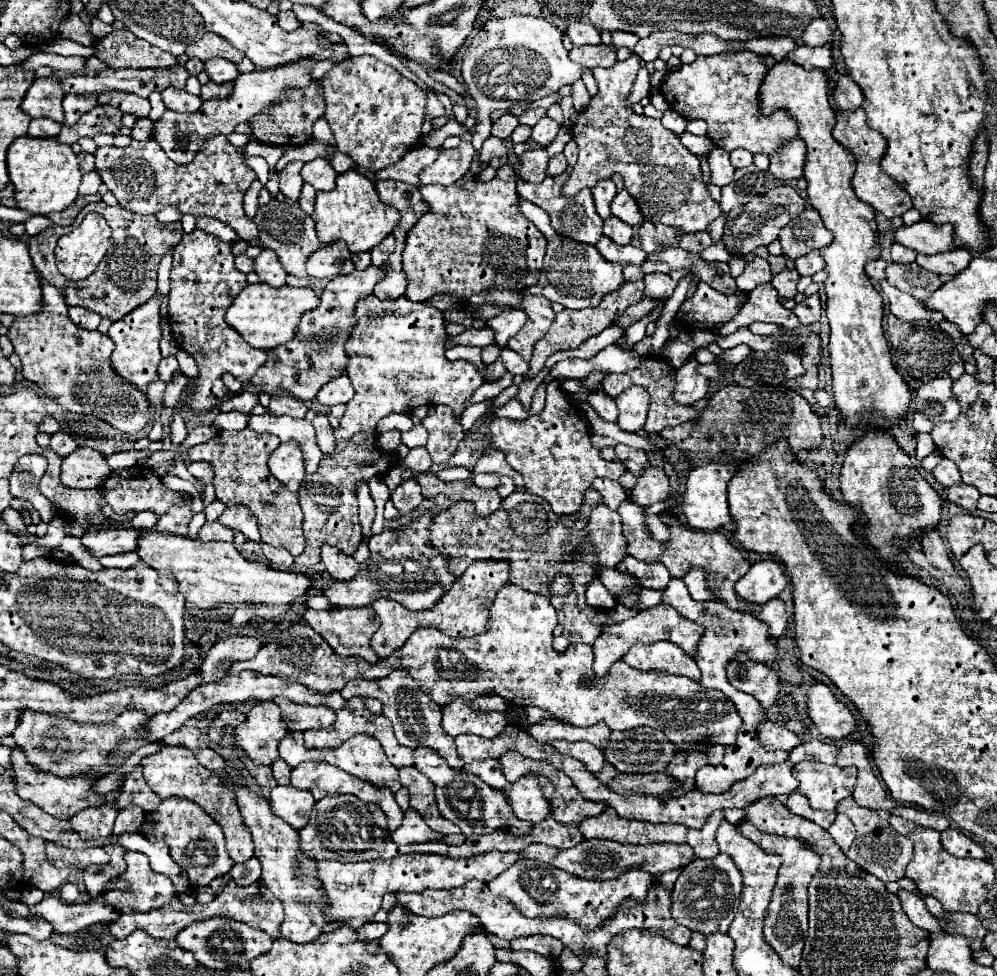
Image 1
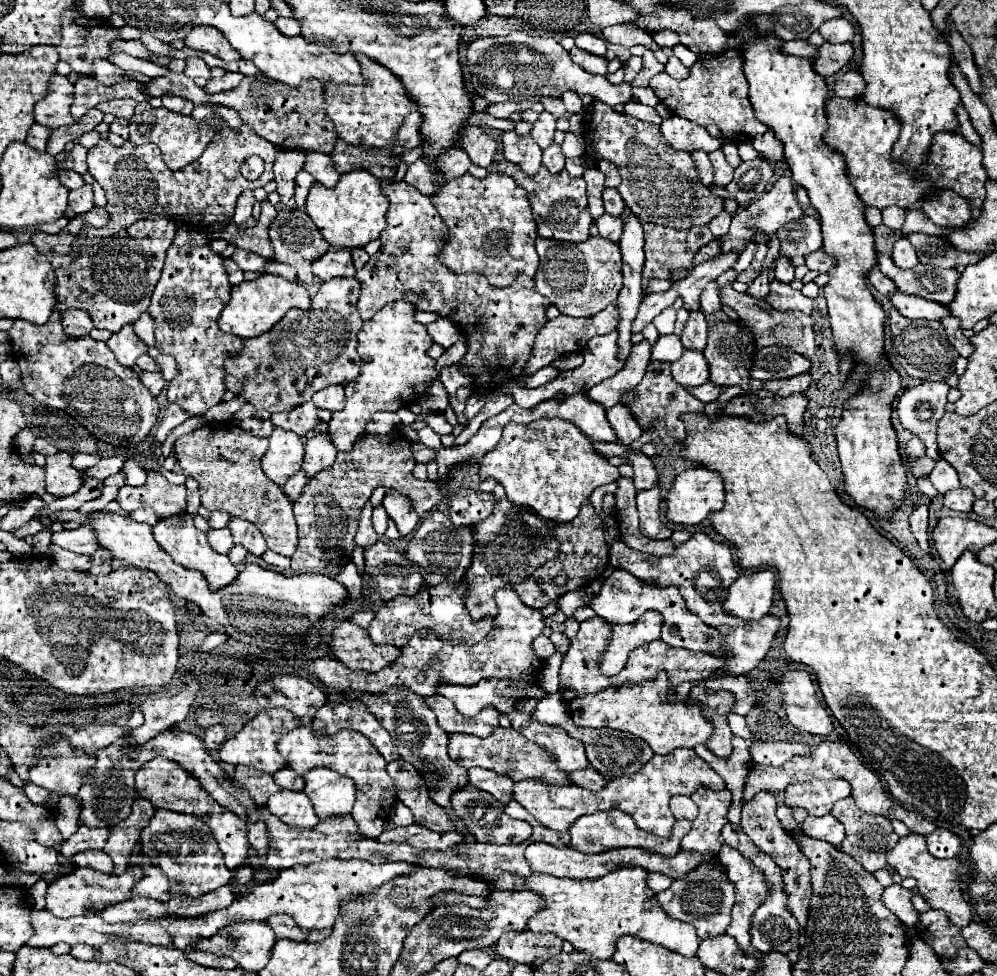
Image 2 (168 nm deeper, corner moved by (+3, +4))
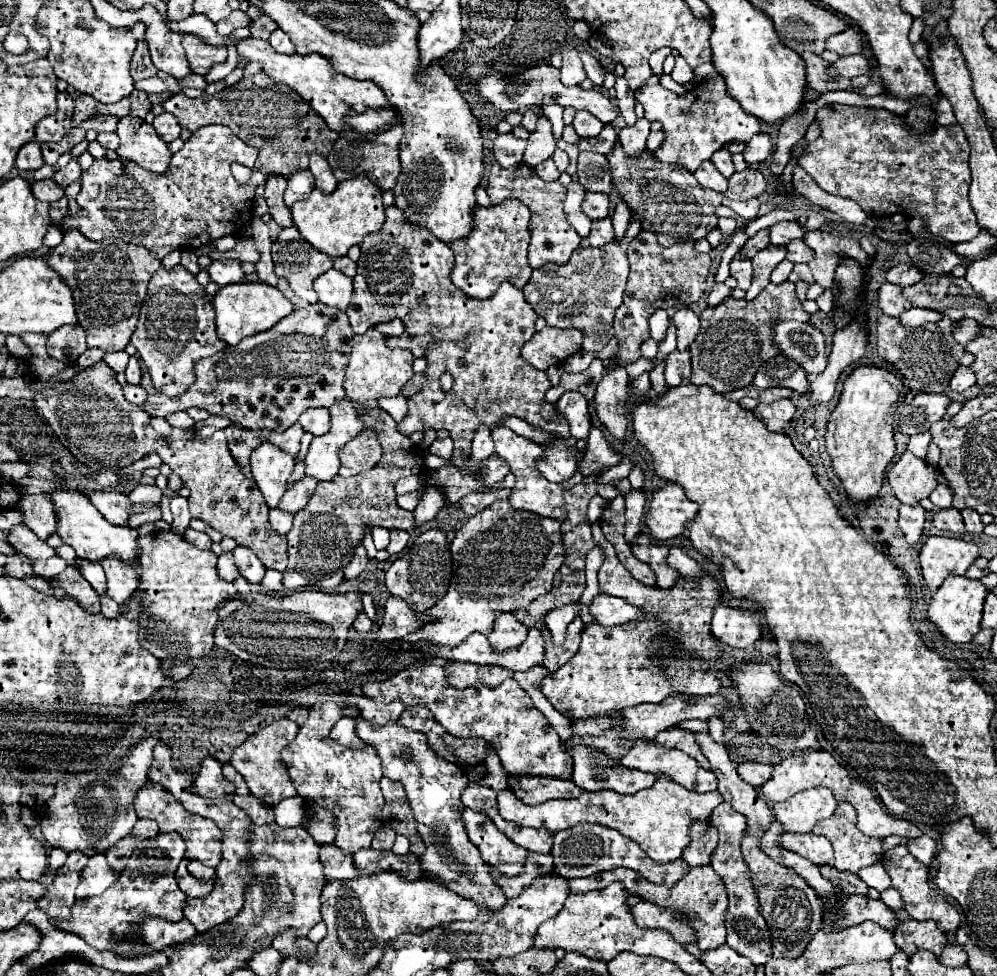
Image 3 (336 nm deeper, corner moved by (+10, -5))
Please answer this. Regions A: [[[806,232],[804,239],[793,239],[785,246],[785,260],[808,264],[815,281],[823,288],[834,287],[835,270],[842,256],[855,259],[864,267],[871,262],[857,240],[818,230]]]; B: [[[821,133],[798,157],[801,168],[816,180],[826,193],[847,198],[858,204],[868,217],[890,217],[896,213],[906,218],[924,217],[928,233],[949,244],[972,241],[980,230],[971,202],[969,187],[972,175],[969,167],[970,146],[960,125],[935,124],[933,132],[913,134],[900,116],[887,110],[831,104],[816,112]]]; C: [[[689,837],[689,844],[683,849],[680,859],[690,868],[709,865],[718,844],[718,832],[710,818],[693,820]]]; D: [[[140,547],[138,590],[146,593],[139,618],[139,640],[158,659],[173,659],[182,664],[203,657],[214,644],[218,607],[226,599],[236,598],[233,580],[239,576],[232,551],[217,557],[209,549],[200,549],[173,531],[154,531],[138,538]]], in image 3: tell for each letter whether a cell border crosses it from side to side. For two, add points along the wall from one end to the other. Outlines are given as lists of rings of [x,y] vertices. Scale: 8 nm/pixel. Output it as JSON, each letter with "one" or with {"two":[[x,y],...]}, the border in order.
{"A":{"two":[[804,239],[803,242],[813,252],[813,256],[808,261],[808,264]]},"B":"one","C":"one","D":{"two":[[218,557],[216,572],[222,578],[232,582]]}}

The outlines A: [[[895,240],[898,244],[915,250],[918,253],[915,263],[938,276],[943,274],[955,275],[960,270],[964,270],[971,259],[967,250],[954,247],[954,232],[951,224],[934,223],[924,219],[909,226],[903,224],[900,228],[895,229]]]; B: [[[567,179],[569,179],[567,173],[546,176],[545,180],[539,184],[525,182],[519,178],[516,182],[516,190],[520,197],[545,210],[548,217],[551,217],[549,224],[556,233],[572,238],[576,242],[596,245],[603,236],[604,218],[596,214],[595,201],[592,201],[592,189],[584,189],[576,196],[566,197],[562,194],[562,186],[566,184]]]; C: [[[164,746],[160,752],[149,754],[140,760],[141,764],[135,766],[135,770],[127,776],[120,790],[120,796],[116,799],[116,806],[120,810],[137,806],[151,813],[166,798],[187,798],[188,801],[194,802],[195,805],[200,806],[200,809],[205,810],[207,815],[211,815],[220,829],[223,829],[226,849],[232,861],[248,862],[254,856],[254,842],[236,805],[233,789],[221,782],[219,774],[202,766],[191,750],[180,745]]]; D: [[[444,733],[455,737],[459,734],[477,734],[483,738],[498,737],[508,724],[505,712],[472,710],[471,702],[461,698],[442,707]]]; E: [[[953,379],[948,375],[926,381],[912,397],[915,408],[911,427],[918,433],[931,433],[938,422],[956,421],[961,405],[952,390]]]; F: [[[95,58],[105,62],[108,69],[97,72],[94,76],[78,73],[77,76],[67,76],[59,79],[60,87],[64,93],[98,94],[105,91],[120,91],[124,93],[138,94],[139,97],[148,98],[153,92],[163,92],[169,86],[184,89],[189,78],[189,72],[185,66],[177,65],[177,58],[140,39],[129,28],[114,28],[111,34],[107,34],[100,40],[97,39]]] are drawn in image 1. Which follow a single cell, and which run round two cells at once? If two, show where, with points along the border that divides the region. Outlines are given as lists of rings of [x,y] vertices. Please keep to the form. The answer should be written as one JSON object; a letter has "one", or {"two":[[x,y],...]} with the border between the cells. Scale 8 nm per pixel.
{"A":{"two":[[954,248],[938,251],[933,254],[918,253]]},"B":"one","C":{"two":[[141,763],[144,780],[162,799]]},"D":"one","E":"one","F":{"two":[[176,65],[161,68],[108,68]]}}

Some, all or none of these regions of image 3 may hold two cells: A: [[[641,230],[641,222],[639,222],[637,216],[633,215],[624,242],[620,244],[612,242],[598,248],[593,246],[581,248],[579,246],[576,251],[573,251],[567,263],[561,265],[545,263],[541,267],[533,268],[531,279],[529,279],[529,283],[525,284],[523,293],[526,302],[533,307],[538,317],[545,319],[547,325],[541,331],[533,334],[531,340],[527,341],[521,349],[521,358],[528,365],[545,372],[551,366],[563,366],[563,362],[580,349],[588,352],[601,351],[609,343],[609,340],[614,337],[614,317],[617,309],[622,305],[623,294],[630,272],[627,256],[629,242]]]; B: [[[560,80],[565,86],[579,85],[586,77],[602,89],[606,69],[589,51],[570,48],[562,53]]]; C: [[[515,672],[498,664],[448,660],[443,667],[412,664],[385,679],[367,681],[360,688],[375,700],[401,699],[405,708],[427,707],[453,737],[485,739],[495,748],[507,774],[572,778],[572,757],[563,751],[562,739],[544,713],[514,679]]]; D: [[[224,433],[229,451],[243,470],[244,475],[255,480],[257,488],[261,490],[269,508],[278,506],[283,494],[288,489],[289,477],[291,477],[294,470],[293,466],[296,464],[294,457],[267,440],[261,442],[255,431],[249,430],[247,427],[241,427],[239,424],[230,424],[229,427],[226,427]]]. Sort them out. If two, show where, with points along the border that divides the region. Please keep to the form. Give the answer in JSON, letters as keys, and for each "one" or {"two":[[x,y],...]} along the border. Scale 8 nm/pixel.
{"A":{"two":[[547,324],[559,328],[576,328],[582,334],[581,348]]},"B":{"two":[[578,50],[578,57],[587,76]]},"C":{"two":[[443,667],[446,680],[460,689],[478,683],[497,686],[503,680],[513,678]]},"D":{"two":[[262,442],[249,455],[249,473],[252,477]]}}

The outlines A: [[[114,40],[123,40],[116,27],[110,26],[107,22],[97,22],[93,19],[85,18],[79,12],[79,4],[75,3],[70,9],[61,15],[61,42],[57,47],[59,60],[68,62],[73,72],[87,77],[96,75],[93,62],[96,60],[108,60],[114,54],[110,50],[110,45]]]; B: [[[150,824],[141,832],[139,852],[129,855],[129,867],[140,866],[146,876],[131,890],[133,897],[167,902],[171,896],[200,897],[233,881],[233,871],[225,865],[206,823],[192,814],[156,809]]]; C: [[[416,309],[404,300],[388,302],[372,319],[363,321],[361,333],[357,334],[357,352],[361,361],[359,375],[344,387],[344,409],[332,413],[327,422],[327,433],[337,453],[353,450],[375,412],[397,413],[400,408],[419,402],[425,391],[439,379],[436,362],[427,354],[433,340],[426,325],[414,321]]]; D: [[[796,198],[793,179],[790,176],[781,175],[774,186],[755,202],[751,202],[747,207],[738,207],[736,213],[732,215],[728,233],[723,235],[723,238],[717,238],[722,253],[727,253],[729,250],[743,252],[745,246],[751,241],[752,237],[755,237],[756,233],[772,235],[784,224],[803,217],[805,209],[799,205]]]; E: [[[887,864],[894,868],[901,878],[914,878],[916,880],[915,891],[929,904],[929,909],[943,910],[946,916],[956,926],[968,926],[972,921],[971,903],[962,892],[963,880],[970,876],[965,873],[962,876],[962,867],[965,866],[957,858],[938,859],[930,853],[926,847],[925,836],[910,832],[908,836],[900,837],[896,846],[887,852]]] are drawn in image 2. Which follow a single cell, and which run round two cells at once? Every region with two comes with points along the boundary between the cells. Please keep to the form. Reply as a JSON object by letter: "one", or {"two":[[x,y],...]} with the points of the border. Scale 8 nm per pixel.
{"A":"one","B":{"two":[[138,852],[144,853],[162,871],[167,879],[167,889],[171,895]]},"C":"one","D":"one","E":"one"}

